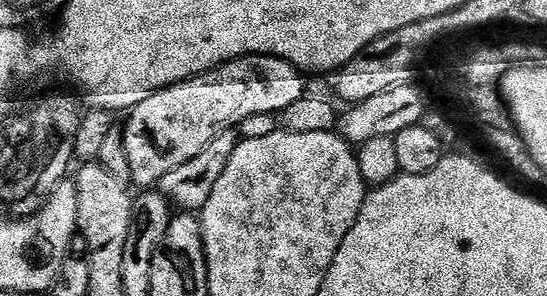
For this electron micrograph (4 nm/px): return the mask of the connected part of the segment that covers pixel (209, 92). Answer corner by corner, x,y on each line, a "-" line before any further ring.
251,55
238,57
234,61
225,61
206,73
189,77
187,81
145,94
138,104
129,110
130,118
122,129
124,151
128,151
130,181
142,185
138,187
157,186
162,177
168,175
168,171
176,171
180,163
186,163
188,159
200,155
200,151
204,151
204,147
208,147
208,143
212,143
216,135
220,135
226,129
234,129
241,121
248,119
248,115
281,114
283,109
296,103
296,99
300,99
307,92
302,77
303,74
284,59

